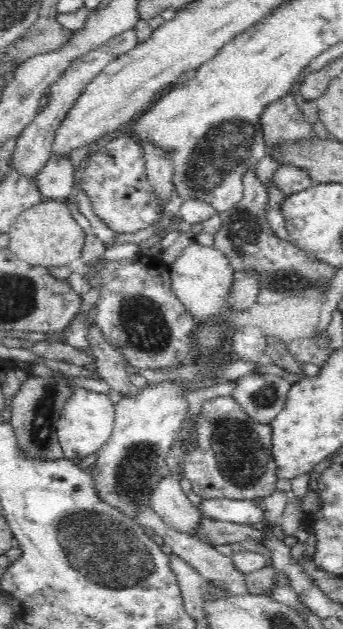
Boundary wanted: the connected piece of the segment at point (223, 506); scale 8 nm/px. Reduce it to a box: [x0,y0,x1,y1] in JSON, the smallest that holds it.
[200,499,264,527]

